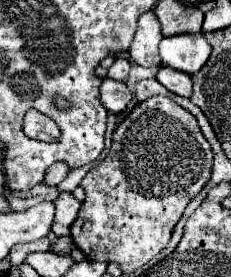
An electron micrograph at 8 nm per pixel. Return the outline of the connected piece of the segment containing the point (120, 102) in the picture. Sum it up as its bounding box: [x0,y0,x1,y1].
[101,77,133,113]

